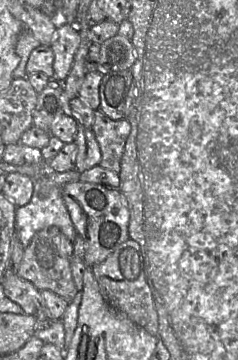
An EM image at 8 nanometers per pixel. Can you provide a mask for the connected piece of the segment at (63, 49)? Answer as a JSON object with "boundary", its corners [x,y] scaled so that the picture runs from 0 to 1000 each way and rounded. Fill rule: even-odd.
{"boundary":[[[269,58],[239,61],[235,103],[210,125],[227,150],[227,214],[218,219],[265,228],[282,217],[332,122],[328,72]]]}

